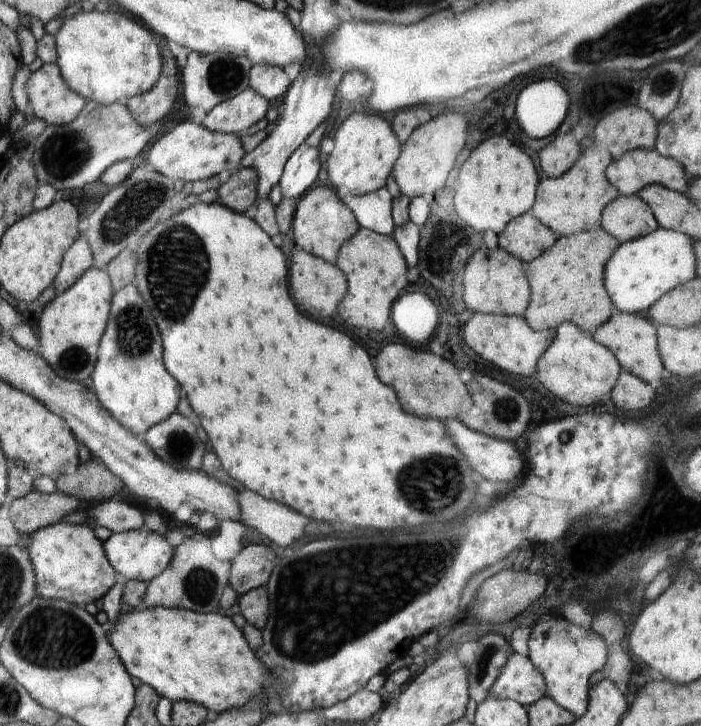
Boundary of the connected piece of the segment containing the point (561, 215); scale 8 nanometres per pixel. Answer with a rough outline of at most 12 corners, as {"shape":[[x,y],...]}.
{"shape":[[592,145],[539,180],[531,213],[557,236],[601,227],[619,193]]}

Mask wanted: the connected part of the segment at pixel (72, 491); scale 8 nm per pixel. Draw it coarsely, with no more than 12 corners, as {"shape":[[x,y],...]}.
{"shape":[[96,458],[60,476],[56,492],[92,502],[125,485]]}

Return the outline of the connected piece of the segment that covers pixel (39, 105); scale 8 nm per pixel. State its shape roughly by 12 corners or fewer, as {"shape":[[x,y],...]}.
{"shape":[[56,63],[26,84],[28,111],[67,125],[87,102]]}

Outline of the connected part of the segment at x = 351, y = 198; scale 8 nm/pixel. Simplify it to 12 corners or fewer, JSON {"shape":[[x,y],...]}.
{"shape":[[386,187],[342,194],[359,227],[390,237],[393,200]]}

